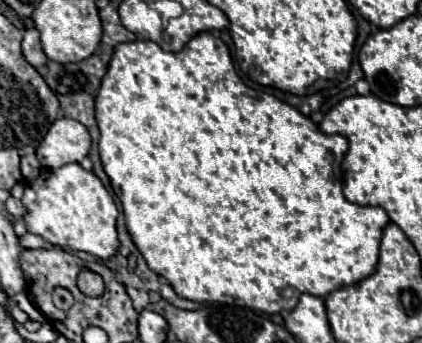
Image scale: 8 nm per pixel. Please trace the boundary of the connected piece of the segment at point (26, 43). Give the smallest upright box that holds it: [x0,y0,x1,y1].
[23,27,47,67]

